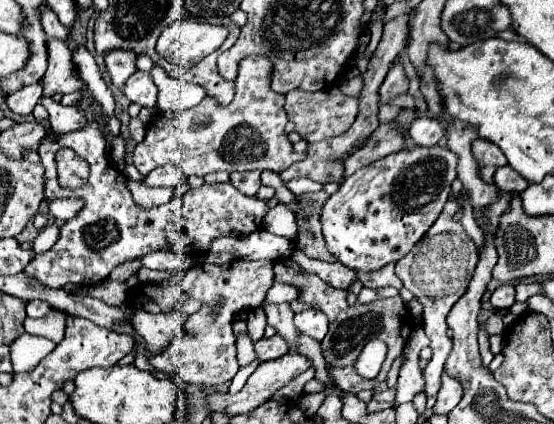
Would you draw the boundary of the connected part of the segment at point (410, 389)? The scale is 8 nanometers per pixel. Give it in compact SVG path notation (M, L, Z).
M418 326L412 332L406 346L406 362L400 368L400 376L398 376L398 388L396 388L396 400L394 400L396 404L412 402L416 394L424 392L424 376L418 366L418 354L424 346L428 346L428 338L424 330Z

